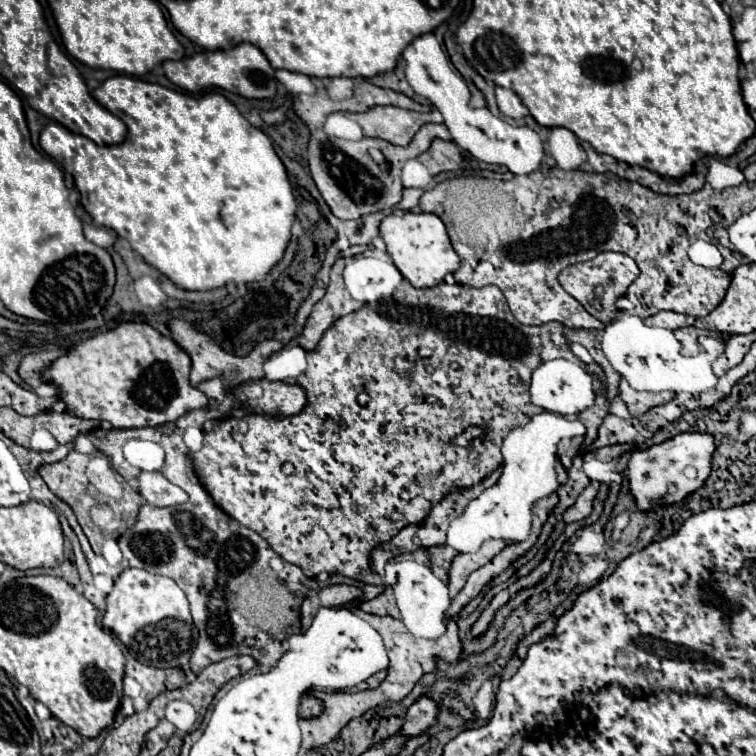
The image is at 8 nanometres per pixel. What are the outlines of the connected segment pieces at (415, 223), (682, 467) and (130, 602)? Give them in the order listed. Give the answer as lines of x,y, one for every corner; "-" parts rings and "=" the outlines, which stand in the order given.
394,212
386,216
380,224
380,236
386,242
388,254
396,268
402,272
402,276
414,286
414,288
430,288
444,280
446,274
456,272
460,266
460,258
454,252
450,238
446,234
446,228
442,220
436,214
426,212
=
684,432
662,444
646,450
634,450
628,462
630,492
640,510
652,510
656,506
668,506
684,500
690,492
696,492
710,476
712,456
718,442
710,432
=
126,568
106,598
102,626
122,640
130,654
146,666
186,666
192,656
194,622
188,610
188,600
178,584
168,576
150,574
140,568

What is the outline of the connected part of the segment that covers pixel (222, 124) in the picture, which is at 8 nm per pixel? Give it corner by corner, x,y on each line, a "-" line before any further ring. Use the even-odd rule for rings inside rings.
118,74
102,82
94,94
102,106
128,126
128,136
122,144
100,148
84,136
72,136
70,130
56,122
48,124
40,134
40,148
58,164
72,168
76,188
82,196
80,202
94,224
116,230
150,266
158,268
176,286
186,290
210,290
228,282
246,284
262,280
282,258
296,212
292,186
282,160
274,152
272,140
260,128
252,126
218,92
194,96
-
220,182
240,186
232,190
222,210

